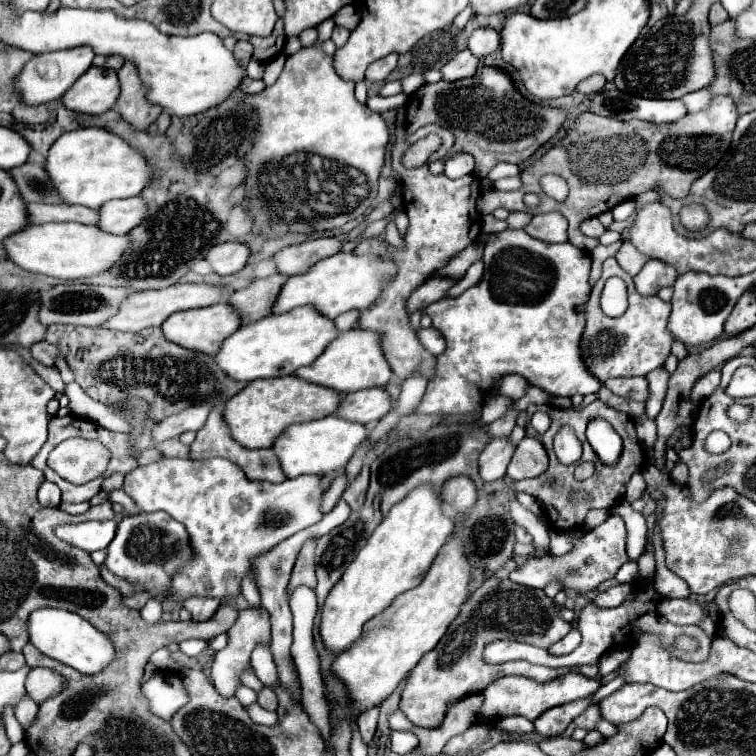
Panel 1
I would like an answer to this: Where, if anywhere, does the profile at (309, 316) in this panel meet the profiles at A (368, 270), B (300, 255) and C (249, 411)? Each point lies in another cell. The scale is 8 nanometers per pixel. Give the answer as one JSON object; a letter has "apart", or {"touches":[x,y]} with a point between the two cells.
{"A":{"touches":[305,305]},"B":"apart","C":{"touches":[269,377]}}

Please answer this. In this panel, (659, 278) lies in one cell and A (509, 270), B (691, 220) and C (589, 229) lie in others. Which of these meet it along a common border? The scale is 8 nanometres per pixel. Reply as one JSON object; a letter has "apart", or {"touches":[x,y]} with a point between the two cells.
{"A":"apart","B":"apart","C":"apart"}

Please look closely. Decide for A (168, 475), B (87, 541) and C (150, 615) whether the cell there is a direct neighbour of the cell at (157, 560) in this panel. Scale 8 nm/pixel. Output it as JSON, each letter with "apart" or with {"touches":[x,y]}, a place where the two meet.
{"A":{"touches":[188,541]},"B":{"touches":[115,533]},"C":{"touches":[156,600]}}

